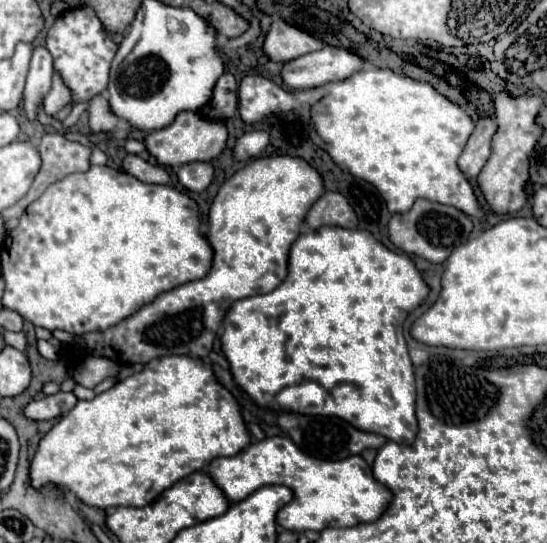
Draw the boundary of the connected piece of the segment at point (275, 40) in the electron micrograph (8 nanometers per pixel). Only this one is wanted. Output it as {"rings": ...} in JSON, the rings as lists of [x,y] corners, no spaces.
{"rings":[[[275,18],[269,28],[269,34],[265,38],[263,50],[273,62],[289,62],[303,54],[315,52],[323,46],[325,44],[321,40],[313,38],[311,34],[287,24],[281,18]]]}

